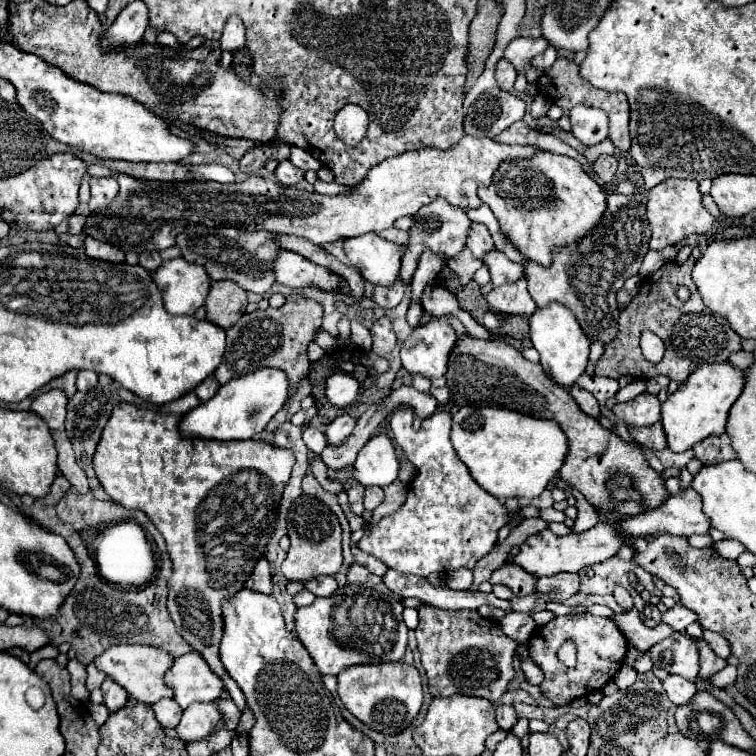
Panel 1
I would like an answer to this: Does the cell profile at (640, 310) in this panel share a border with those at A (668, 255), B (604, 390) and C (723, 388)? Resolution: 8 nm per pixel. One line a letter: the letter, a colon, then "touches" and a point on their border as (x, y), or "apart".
A: touches (659, 268)
B: touches (605, 376)
C: touches (699, 366)

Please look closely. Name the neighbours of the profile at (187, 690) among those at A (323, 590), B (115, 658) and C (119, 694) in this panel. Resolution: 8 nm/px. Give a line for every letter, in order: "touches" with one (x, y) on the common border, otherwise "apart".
A: apart
B: touches (164, 679)
C: apart

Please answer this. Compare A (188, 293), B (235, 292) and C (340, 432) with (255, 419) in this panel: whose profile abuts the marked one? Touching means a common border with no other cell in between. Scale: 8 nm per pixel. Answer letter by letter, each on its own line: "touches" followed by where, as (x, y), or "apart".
A: apart
B: apart
C: apart

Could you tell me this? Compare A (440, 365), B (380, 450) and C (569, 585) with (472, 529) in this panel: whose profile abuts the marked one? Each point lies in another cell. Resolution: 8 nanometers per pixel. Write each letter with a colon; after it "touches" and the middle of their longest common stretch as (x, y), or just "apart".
A: apart
B: touches (392, 438)
C: apart

